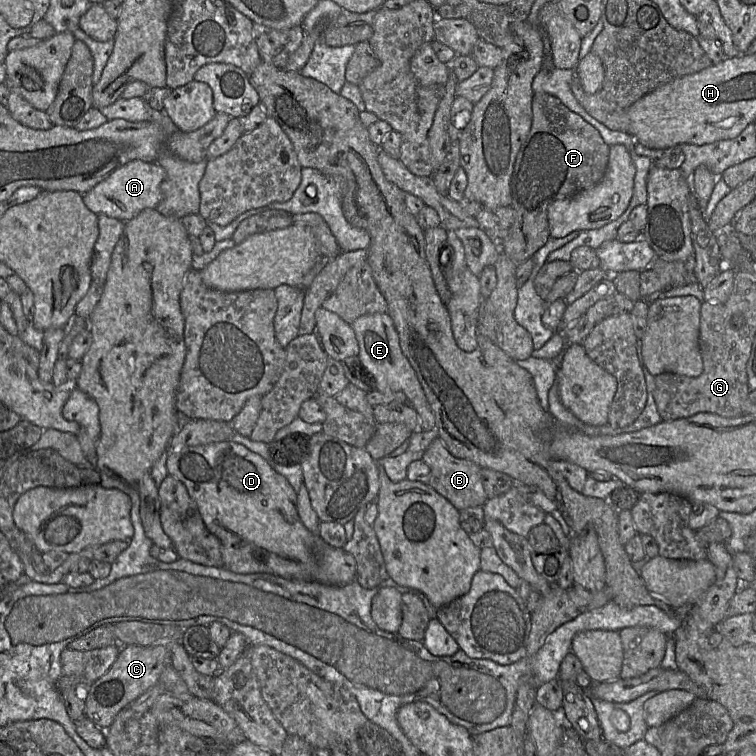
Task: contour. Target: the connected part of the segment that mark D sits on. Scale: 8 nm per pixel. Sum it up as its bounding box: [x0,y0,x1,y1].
[168,439,357,586]

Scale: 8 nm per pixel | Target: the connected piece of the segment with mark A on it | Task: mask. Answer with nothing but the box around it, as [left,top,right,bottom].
[83,160,165,222]

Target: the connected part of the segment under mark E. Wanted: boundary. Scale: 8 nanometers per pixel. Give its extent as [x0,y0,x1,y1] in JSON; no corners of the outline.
[350,312,436,430]

